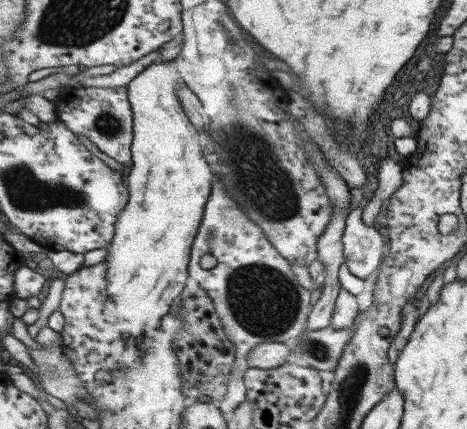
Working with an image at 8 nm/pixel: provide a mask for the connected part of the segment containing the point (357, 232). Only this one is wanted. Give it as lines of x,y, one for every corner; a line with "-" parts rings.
354,208
347,215
342,236
344,263
350,273
360,279
378,272
383,263
386,243
378,230
364,224
360,208

